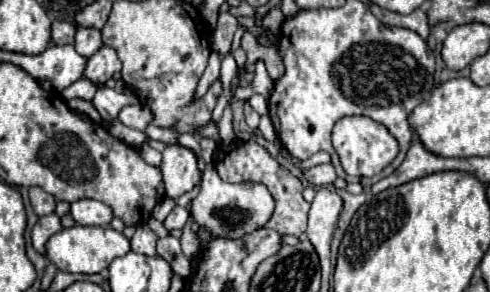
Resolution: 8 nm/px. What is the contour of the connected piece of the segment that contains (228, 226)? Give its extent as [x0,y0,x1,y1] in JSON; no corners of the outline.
[190,164,274,238]

